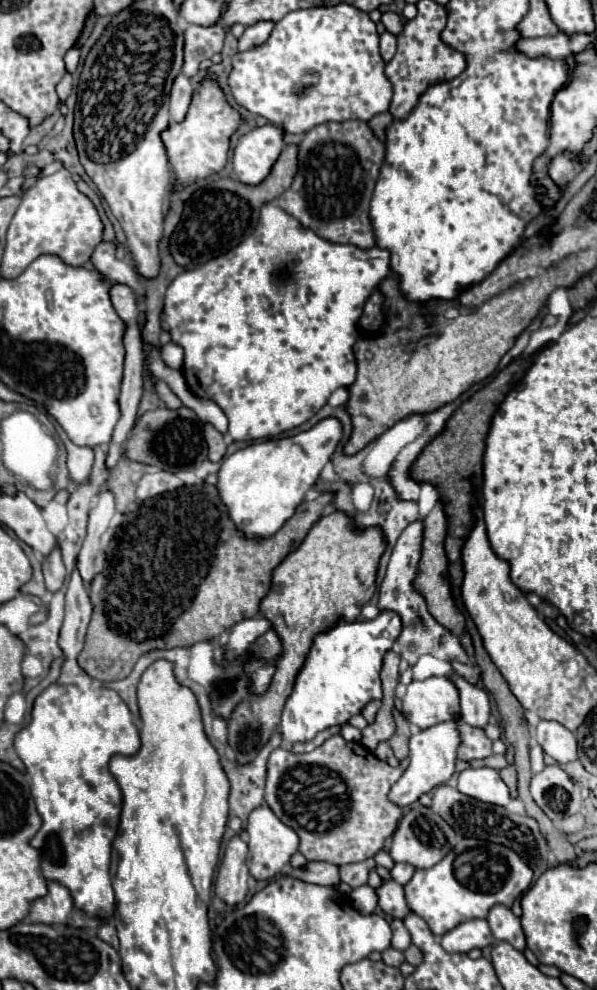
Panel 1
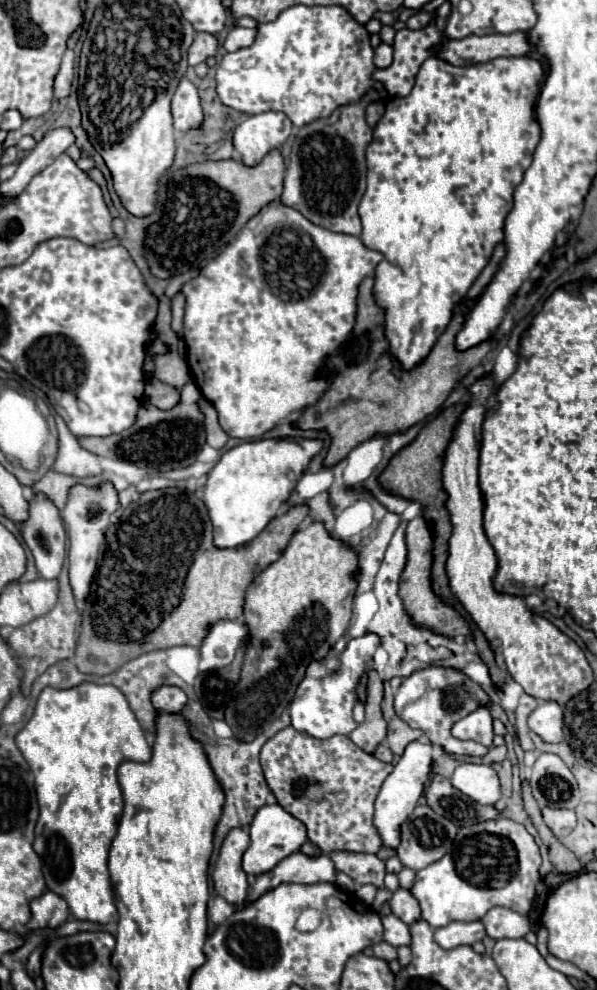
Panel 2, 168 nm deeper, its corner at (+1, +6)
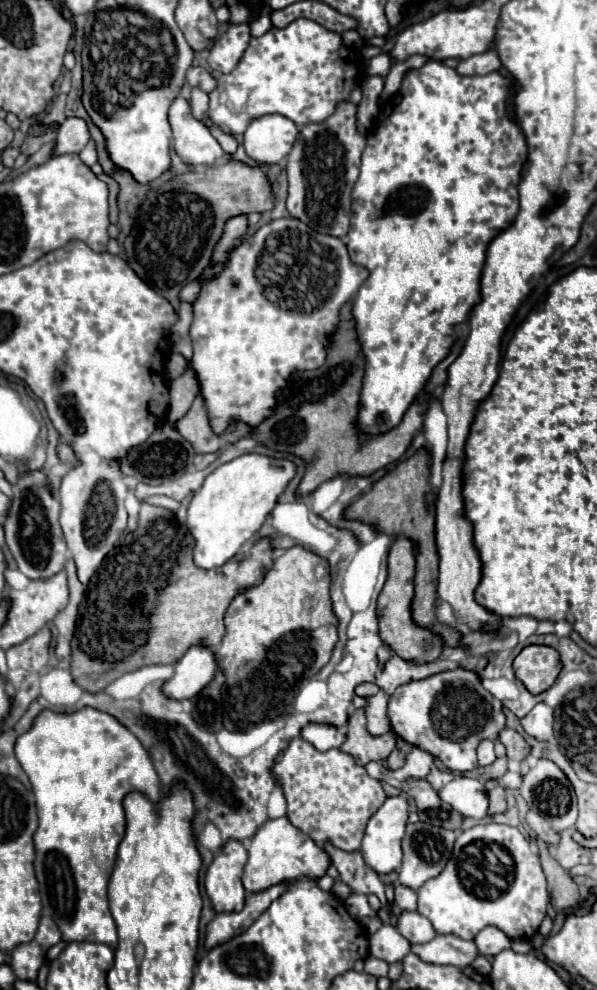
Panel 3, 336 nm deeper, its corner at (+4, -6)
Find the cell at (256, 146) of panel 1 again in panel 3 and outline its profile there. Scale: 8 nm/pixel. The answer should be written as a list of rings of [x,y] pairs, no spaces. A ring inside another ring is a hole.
[[[266,114],[256,118],[244,132],[246,154],[262,164],[280,164],[288,156],[298,132],[300,128],[286,116]]]

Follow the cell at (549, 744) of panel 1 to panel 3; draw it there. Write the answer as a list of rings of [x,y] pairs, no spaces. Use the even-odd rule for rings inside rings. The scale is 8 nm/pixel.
[[[544,702],[536,704],[524,718],[522,718],[524,730],[538,738],[538,740],[550,740],[552,738],[552,726],[554,726],[554,716],[552,708],[546,706]]]

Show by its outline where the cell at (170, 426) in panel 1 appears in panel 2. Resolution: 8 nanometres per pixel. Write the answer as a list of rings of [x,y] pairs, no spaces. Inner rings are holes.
[[[189,380],[181,388],[179,404],[173,406],[171,410],[159,410],[151,404],[143,404],[137,412],[135,424],[129,430],[105,438],[79,438],[79,444],[83,444],[83,448],[87,448],[89,452],[95,452],[97,456],[125,458],[139,466],[149,464],[153,468],[159,468],[161,472],[191,466],[197,460],[201,448],[205,446],[203,412],[199,408],[199,400],[201,400],[201,392]]]

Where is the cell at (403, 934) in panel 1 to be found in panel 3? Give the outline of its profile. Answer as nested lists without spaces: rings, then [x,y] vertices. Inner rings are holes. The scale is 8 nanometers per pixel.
[[[382,924],[382,928],[368,936],[370,956],[380,958],[388,964],[400,962],[410,952],[410,942],[390,924]]]

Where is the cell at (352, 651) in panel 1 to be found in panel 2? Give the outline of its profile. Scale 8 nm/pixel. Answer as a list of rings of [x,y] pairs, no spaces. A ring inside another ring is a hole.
[[[365,632],[359,638],[351,638],[343,650],[331,648],[327,658],[313,660],[307,666],[305,678],[299,682],[295,696],[291,700],[291,706],[289,706],[291,726],[297,732],[309,734],[313,738],[331,738],[335,734],[349,737],[349,732],[357,728],[353,720],[353,706],[357,702],[355,690],[357,690],[361,676],[367,672],[367,658],[371,658],[379,646],[381,646],[381,638],[373,632]],[[333,656],[339,660],[337,670],[327,668],[327,660]]]

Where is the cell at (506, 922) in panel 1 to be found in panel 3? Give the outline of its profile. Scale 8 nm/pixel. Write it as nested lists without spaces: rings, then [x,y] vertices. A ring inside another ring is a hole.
[[[488,926],[484,930],[480,930],[474,938],[478,952],[482,956],[496,956],[498,952],[510,948],[510,938],[496,926]]]

